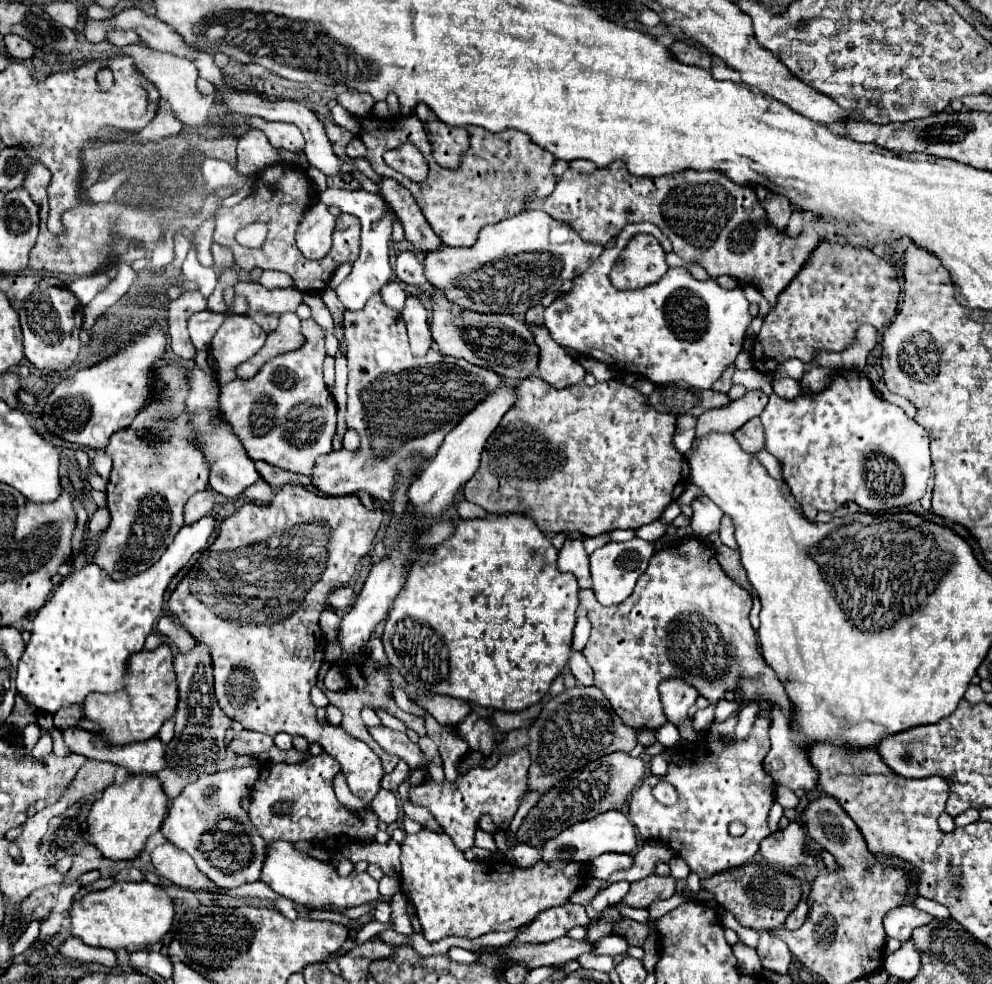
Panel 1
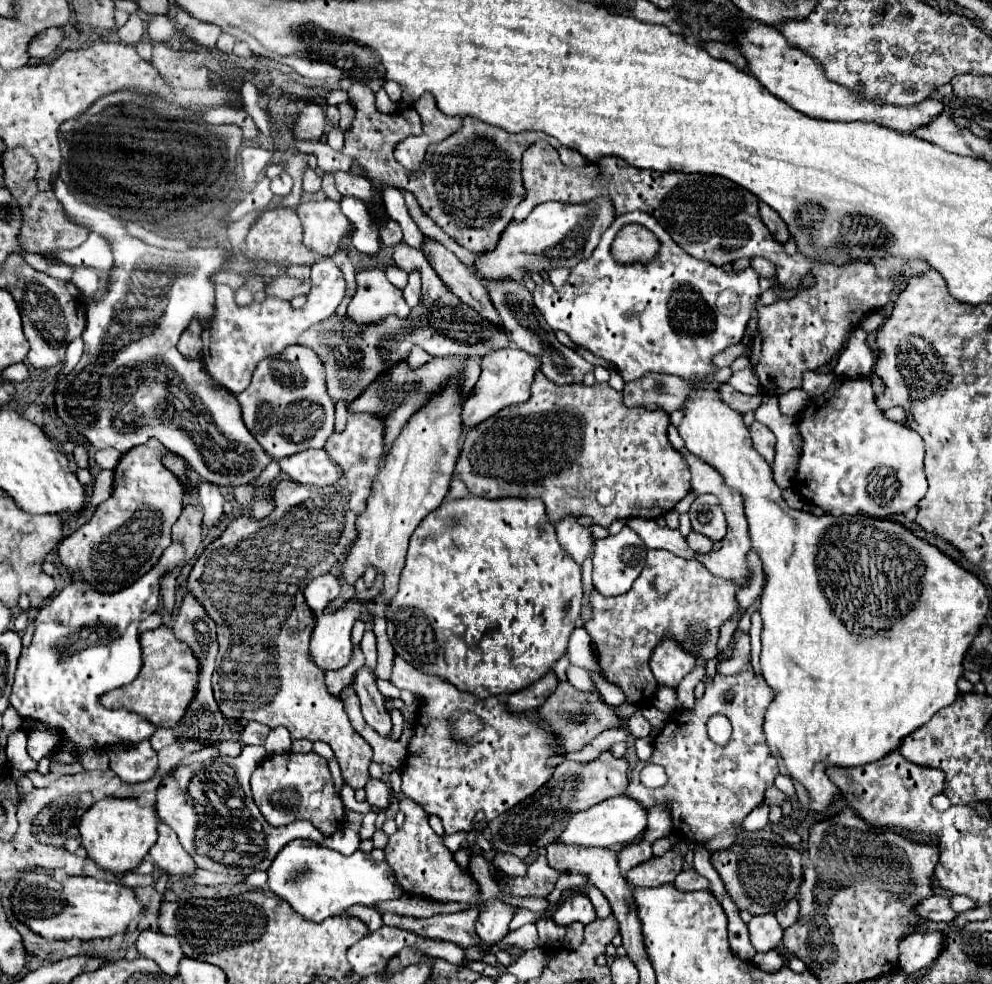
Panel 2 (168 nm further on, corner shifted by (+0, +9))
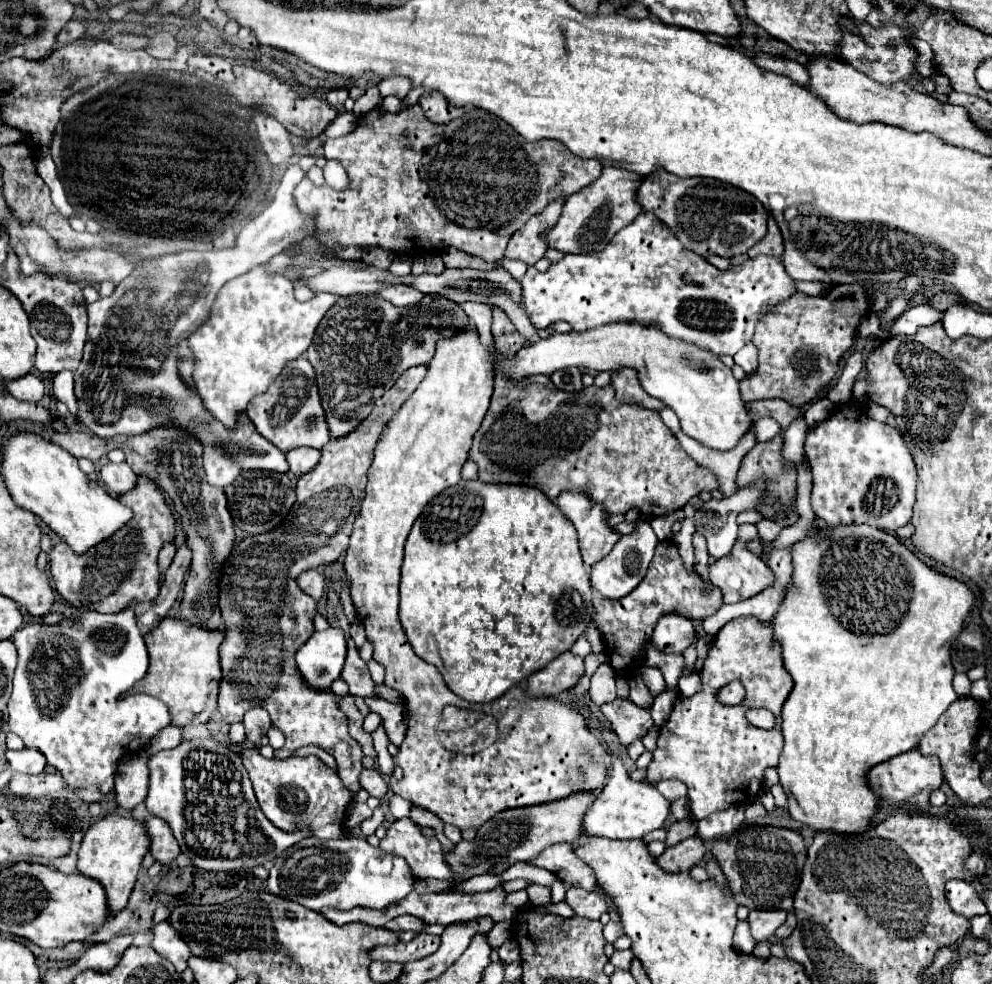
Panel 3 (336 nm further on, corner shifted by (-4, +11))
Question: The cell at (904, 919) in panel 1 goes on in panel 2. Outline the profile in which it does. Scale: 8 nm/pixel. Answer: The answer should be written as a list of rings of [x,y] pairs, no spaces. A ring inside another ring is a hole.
[[[929,896],[921,900],[913,908],[913,912],[923,920],[933,920],[933,922],[951,922],[957,916],[957,912],[953,912],[953,908],[949,906],[947,896]]]

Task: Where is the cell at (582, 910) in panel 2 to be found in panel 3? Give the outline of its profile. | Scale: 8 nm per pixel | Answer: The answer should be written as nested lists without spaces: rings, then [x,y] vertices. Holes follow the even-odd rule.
[[[569,888],[565,902],[573,908],[577,916],[583,916],[589,920],[599,920],[599,916],[609,908],[607,898],[601,892],[587,892],[579,888]]]

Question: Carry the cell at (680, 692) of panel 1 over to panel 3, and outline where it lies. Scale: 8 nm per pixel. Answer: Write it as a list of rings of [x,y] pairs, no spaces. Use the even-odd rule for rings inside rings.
[[[677,612],[663,614],[663,618],[659,618],[653,630],[655,646],[661,646],[659,650],[671,650],[675,654],[681,654],[685,648],[689,648],[693,636],[695,636],[693,622]]]

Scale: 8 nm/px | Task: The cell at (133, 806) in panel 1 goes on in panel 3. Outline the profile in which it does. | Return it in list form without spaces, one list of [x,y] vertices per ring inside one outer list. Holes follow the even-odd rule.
[[[109,814],[97,820],[85,832],[81,848],[77,852],[77,870],[87,878],[97,880],[105,888],[107,910],[111,918],[127,906],[131,890],[135,888],[137,872],[147,852],[149,852],[149,842],[147,842],[147,834],[143,834],[143,824],[135,822],[129,814],[127,816]]]

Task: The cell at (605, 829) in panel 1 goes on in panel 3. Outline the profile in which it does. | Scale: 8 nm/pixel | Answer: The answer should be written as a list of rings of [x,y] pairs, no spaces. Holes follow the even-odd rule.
[[[613,760],[611,774],[607,778],[607,786],[597,796],[593,806],[587,810],[583,818],[583,828],[593,836],[603,836],[611,840],[633,840],[643,838],[647,832],[663,828],[665,820],[669,818],[671,802],[659,794],[659,790],[647,782],[629,780],[627,770],[623,768],[621,760]]]

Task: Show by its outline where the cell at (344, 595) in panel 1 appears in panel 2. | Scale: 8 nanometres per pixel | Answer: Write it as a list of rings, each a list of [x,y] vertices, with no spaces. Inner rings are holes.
[[[325,574],[315,578],[307,588],[305,588],[305,600],[315,612],[315,616],[321,616],[323,610],[327,608],[329,602],[333,602],[341,592],[339,578],[333,574]]]

